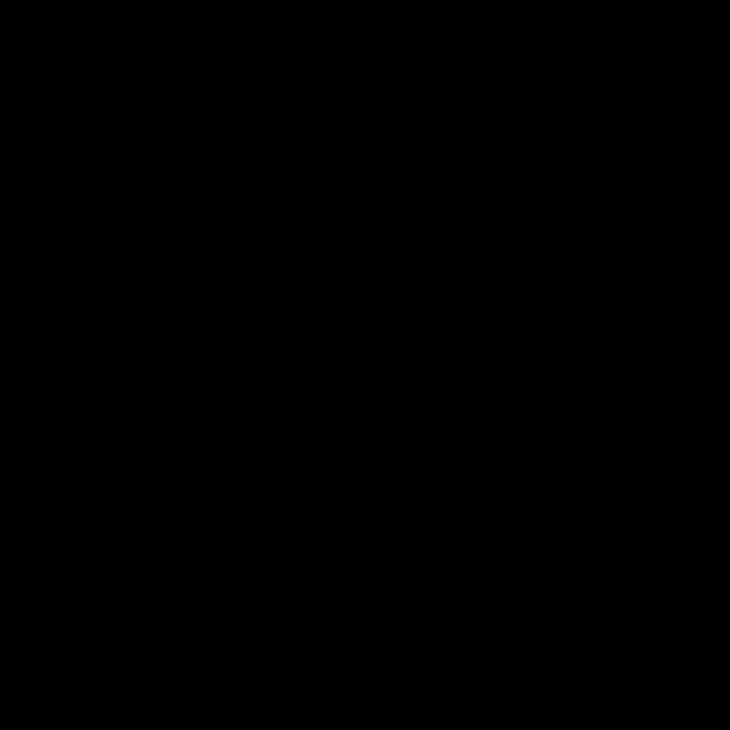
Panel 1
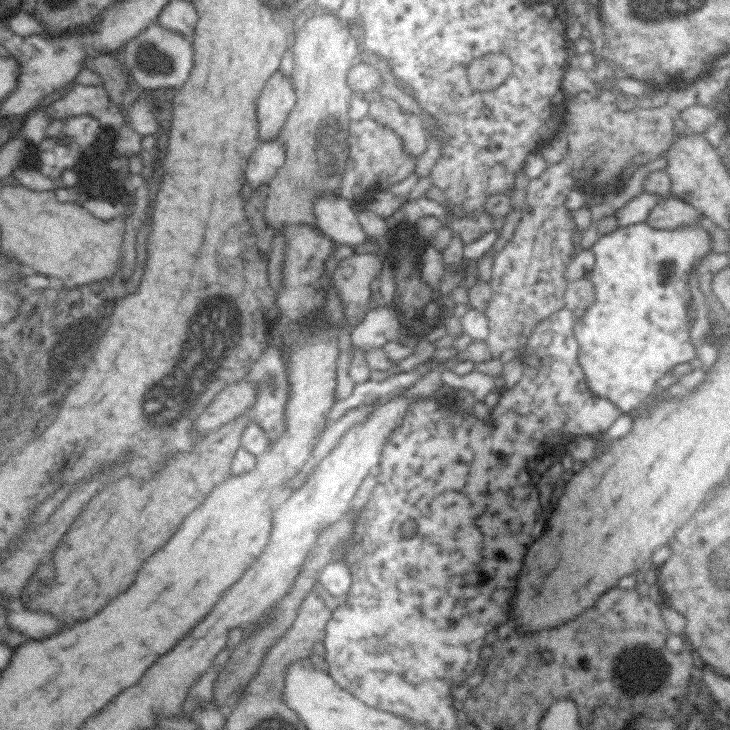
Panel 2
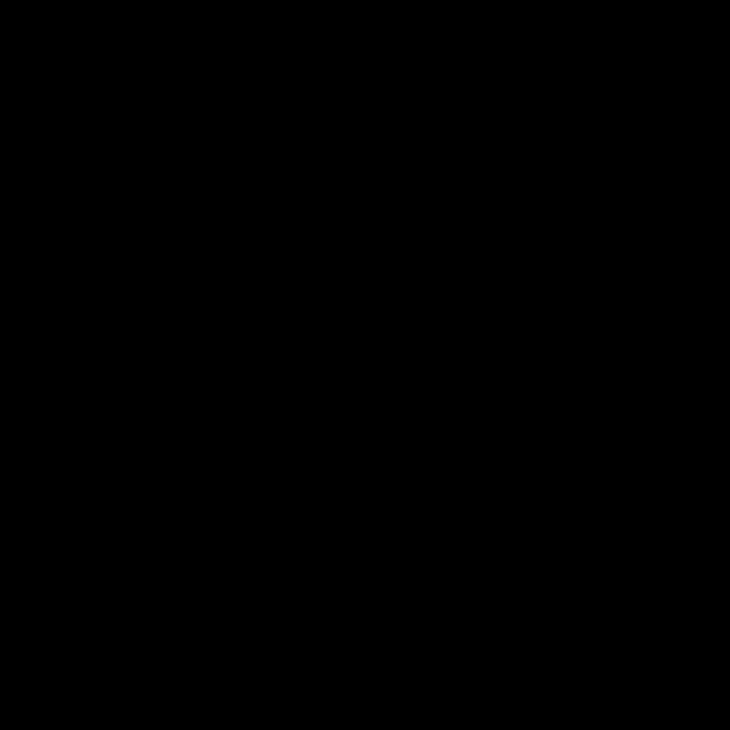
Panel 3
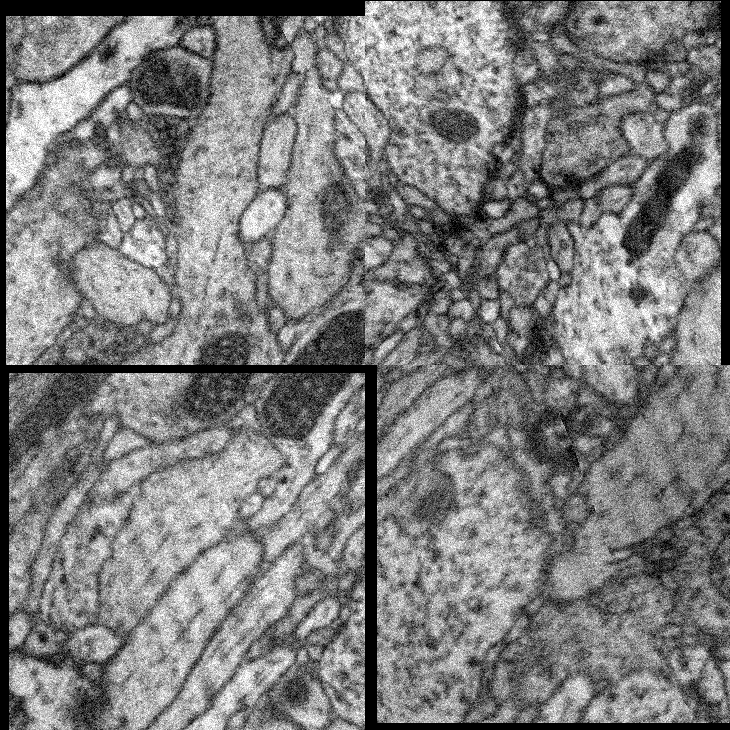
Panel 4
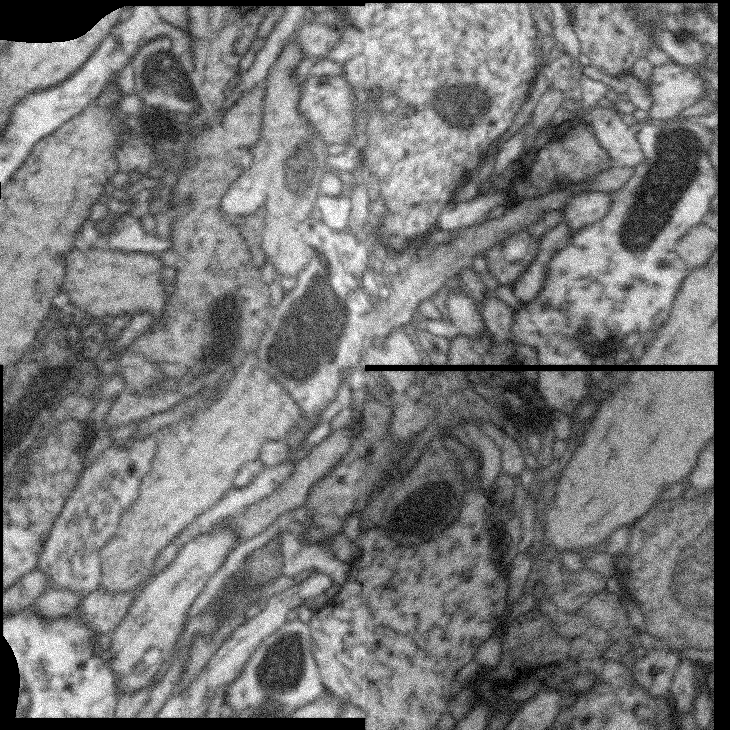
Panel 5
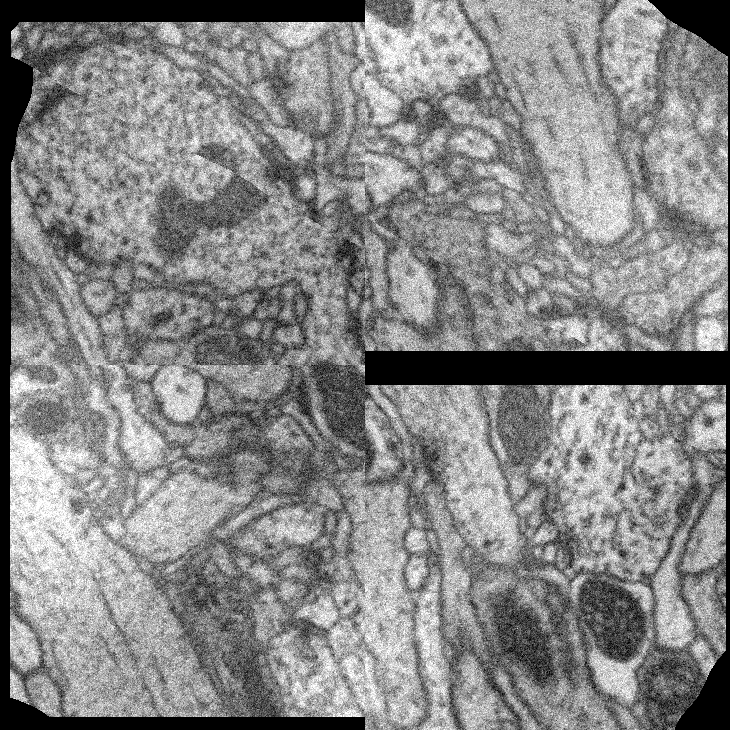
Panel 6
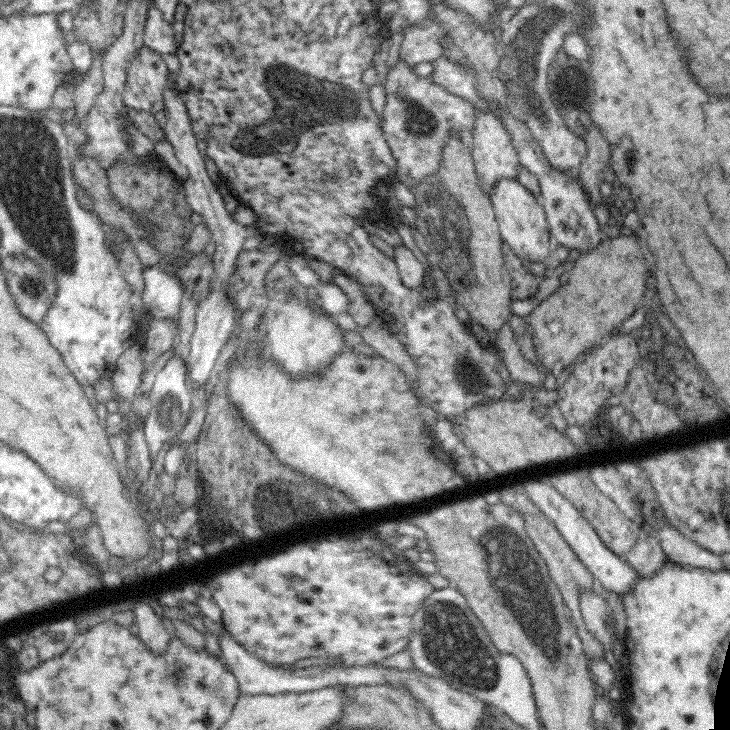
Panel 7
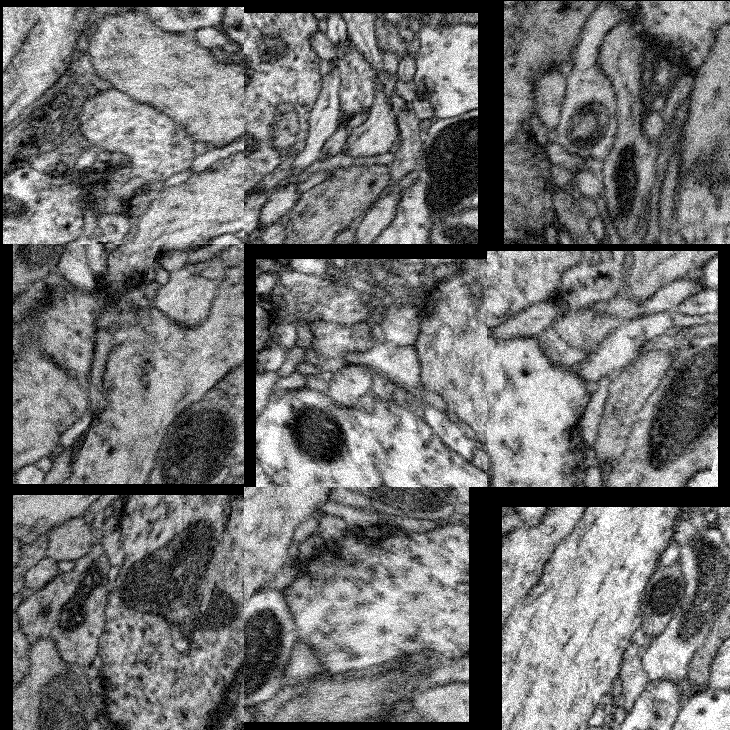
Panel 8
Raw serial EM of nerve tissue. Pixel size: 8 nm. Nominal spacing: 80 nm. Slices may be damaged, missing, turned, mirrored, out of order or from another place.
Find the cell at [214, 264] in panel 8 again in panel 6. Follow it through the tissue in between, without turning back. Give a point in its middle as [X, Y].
[412, 288]

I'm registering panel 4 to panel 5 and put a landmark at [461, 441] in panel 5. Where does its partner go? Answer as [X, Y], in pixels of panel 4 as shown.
[488, 461]

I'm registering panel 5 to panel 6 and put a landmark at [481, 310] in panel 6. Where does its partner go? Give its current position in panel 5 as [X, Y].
[437, 419]

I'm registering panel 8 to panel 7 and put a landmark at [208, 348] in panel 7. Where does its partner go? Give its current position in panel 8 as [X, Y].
[544, 86]

